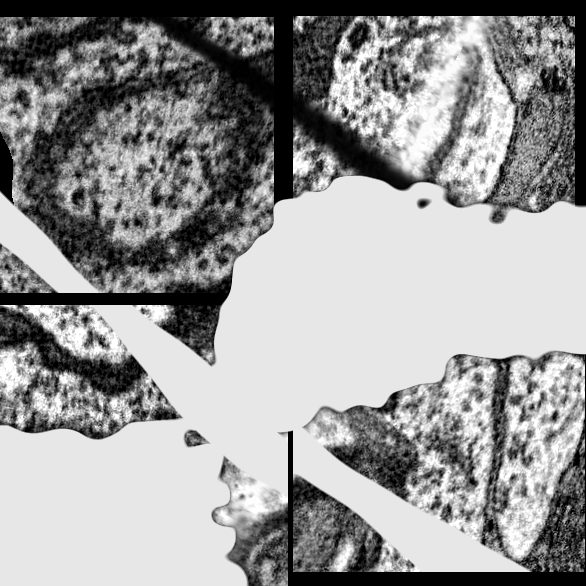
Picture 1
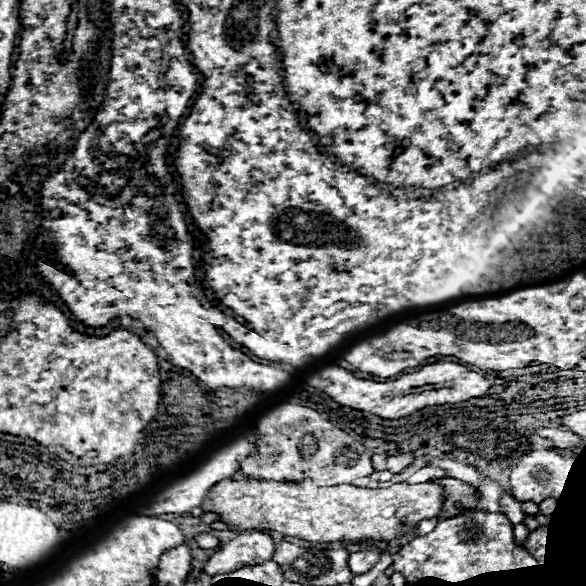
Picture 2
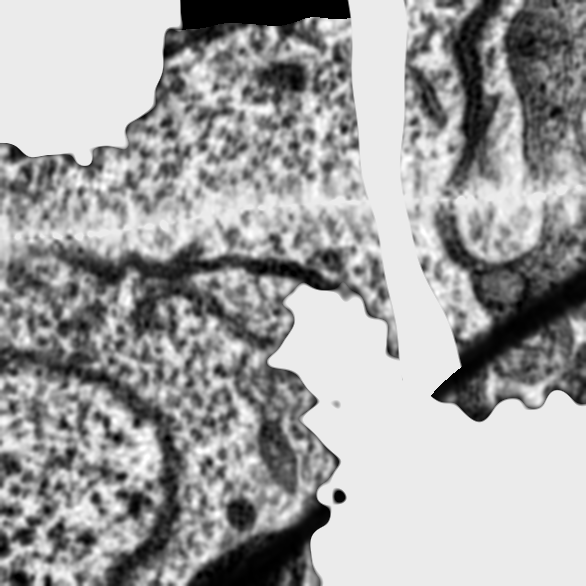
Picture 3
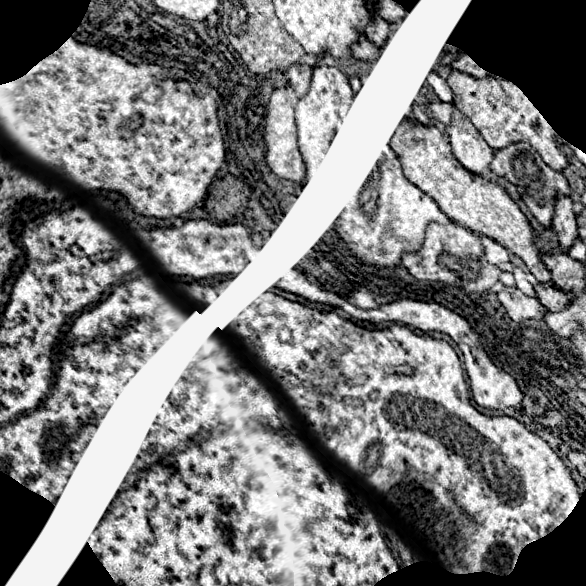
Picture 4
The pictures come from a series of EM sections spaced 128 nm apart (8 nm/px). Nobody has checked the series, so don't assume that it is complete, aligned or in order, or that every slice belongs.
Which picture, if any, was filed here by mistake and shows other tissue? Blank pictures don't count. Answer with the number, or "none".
none

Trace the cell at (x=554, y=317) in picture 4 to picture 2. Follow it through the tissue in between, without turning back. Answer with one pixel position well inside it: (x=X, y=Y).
(x=490, y=494)

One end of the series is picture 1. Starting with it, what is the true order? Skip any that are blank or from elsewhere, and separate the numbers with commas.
1, 3, 2, 4

